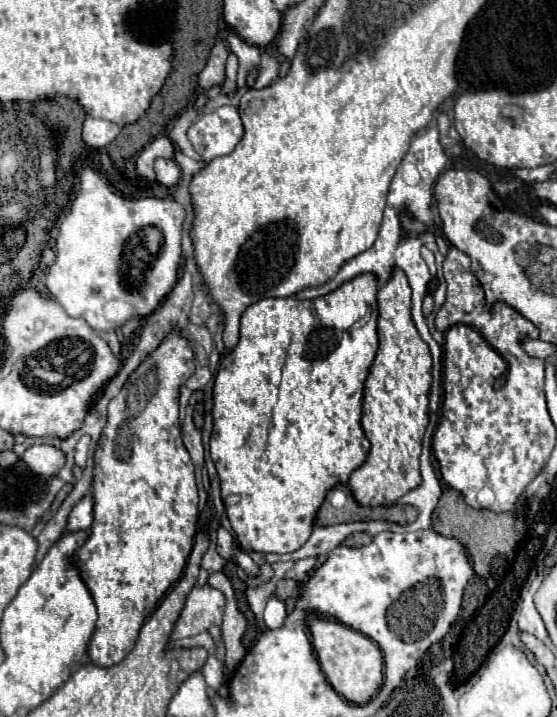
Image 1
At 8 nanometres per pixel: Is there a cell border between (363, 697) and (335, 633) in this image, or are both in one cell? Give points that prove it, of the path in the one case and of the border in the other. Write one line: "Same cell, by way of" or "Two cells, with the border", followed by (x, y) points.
Same cell, by way of (350, 664)

